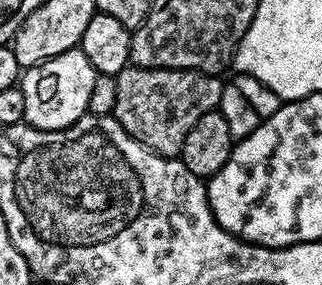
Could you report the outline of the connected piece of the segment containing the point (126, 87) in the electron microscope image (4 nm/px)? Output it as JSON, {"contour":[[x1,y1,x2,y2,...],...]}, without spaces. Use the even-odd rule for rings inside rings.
{"contour":[[129,64,114,77,118,84,118,100,112,109,112,117,134,136,134,140,164,158,179,159,190,128,194,128,206,112,219,107,225,88,217,75,197,70,155,70]]}

